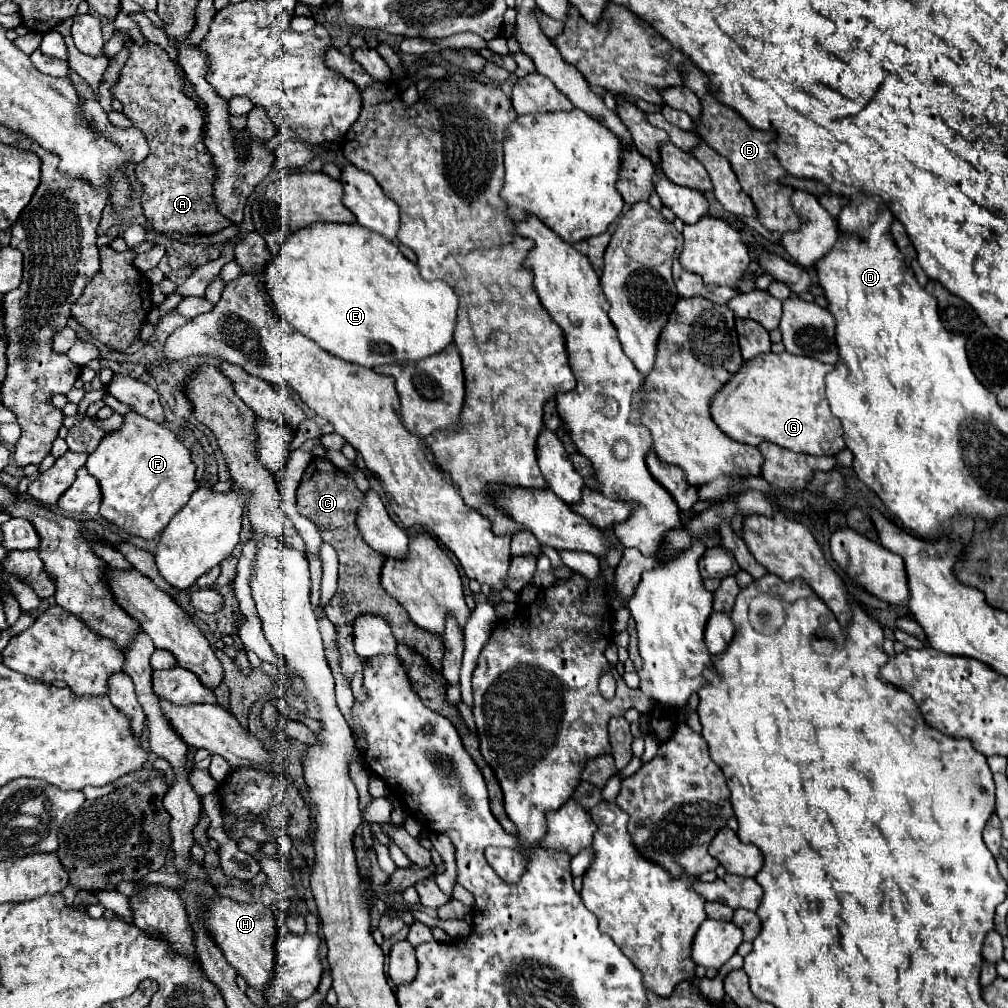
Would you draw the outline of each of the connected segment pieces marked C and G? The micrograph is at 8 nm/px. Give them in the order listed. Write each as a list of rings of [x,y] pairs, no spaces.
[[[314,458],[304,476],[302,482],[298,486],[296,492],[296,500],[298,500],[298,512],[302,516],[306,516],[310,522],[314,522],[320,530],[320,536],[324,542],[332,544],[334,550],[338,552],[338,560],[340,560],[340,580],[338,580],[338,590],[344,594],[344,598],[332,598],[330,604],[326,606],[326,616],[334,626],[342,626],[342,624],[352,624],[358,616],[362,614],[374,614],[374,616],[382,616],[390,628],[392,634],[398,642],[406,644],[410,650],[414,650],[416,654],[424,656],[424,660],[428,662],[428,666],[440,674],[440,662],[444,656],[444,644],[442,638],[428,634],[426,630],[420,630],[406,614],[404,608],[398,606],[398,602],[382,588],[380,584],[380,572],[382,572],[382,564],[384,564],[384,556],[380,552],[374,552],[362,538],[358,526],[356,526],[356,514],[358,508],[364,500],[364,494],[356,488],[356,482],[342,472],[340,468],[336,468],[330,460],[326,458]]]
[[[788,352],[760,354],[750,362],[746,362],[742,370],[738,370],[736,376],[728,382],[728,386],[724,386],[724,390],[720,390],[714,396],[712,418],[722,432],[726,432],[730,438],[742,444],[760,446],[762,442],[772,442],[794,452],[804,452],[812,456],[834,456],[836,452],[846,448],[846,442],[844,442],[842,424],[832,414],[830,404],[826,400],[824,378],[832,368],[834,368],[832,364],[824,364],[808,356],[792,356]]]

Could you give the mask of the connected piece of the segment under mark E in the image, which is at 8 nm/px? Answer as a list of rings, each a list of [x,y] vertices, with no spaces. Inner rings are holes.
[[[314,224],[296,230],[278,258],[266,266],[270,296],[284,320],[314,340],[326,352],[366,368],[382,364],[406,364],[442,352],[452,344],[456,326],[458,294],[444,280],[426,282],[416,264],[406,260],[400,250],[380,234],[358,224]]]

